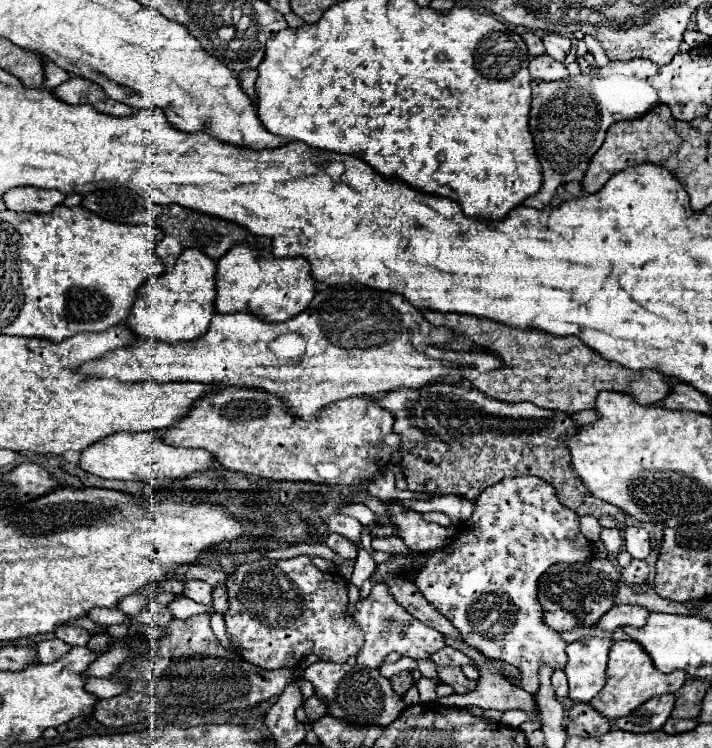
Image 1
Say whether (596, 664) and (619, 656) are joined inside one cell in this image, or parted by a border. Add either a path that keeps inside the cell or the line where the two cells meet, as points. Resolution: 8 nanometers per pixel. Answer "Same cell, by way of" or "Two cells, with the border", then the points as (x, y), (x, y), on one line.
Two cells, with the border (590, 702), (602, 691), (606, 684), (609, 652), (615, 642)

